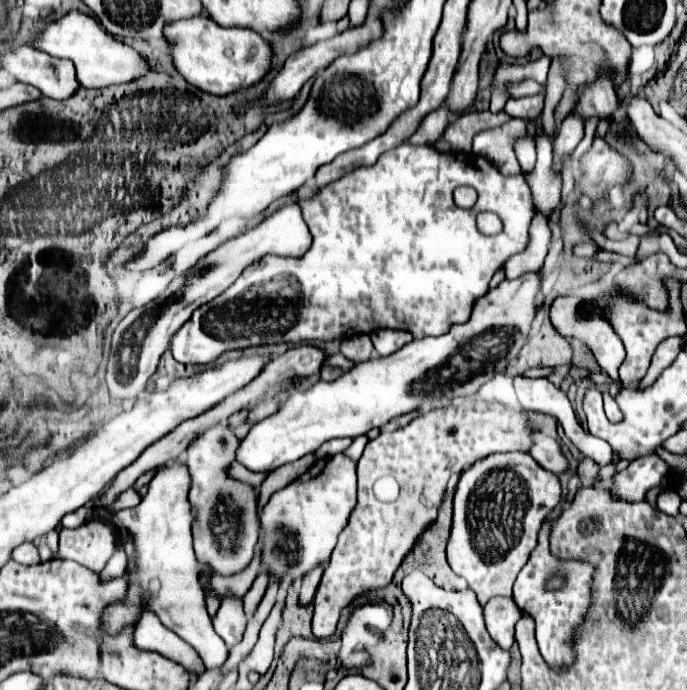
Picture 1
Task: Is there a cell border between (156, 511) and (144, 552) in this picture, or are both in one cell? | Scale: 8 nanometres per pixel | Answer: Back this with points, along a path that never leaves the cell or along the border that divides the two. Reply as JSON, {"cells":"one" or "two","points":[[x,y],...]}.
{"cells":"one","points":[[155,540]]}

